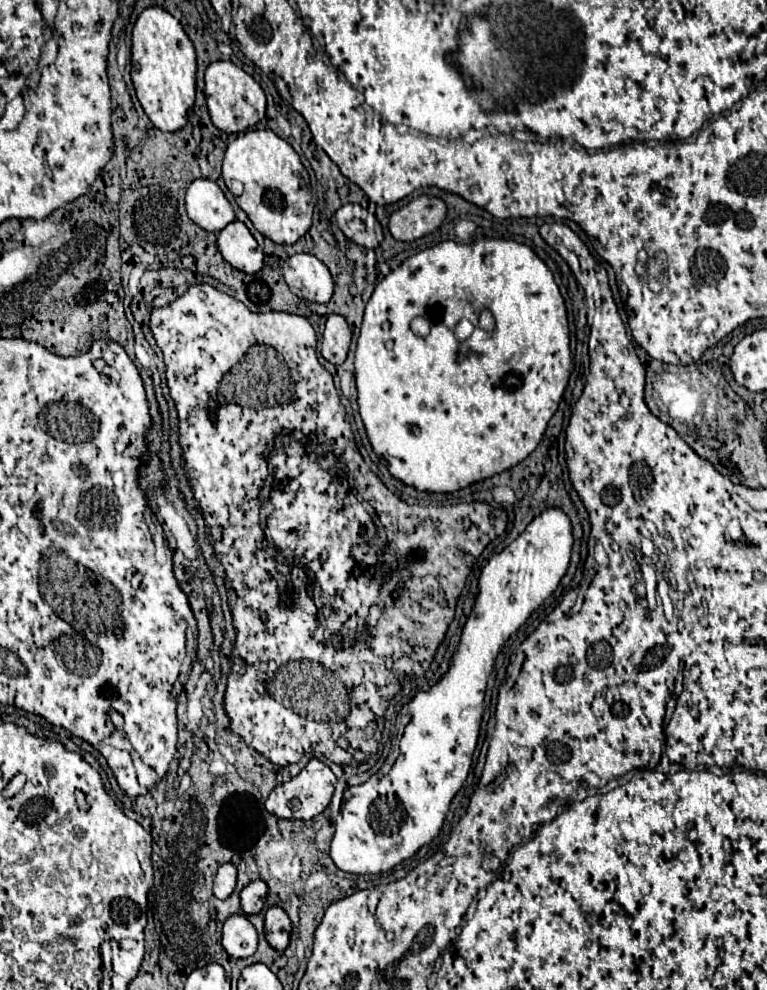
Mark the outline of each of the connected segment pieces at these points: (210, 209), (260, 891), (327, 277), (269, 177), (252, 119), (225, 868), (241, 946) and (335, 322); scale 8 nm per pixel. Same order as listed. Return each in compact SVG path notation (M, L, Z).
M195 179L187 187L185 207L189 219L205 231L221 231L235 219L233 207L227 201L221 187L211 179Z
M251 881L243 891L241 891L241 907L247 915L259 913L265 905L267 897L267 885L265 881Z
M295 253L285 261L283 267L285 281L289 289L313 303L329 303L333 295L333 279L329 269L309 253Z
M251 129L239 135L229 143L223 157L225 181L237 179L243 185L243 193L235 199L237 205L247 213L261 235L281 245L297 243L311 227L313 203L311 191L301 177L303 171L295 149L271 129Z
M215 61L205 71L205 99L211 121L225 133L239 133L255 127L265 117L265 93L261 85L231 61Z
M225 863L219 867L217 875L215 875L215 885L213 885L213 893L217 899L227 899L237 883L237 869L231 863Z
M233 915L225 921L223 947L235 959L249 957L257 951L257 931L245 915Z
M329 315L327 323L325 323L325 331L323 331L323 343L321 343L321 355L339 365L345 361L347 351L349 351L349 343L351 343L351 329L345 321L343 315Z

